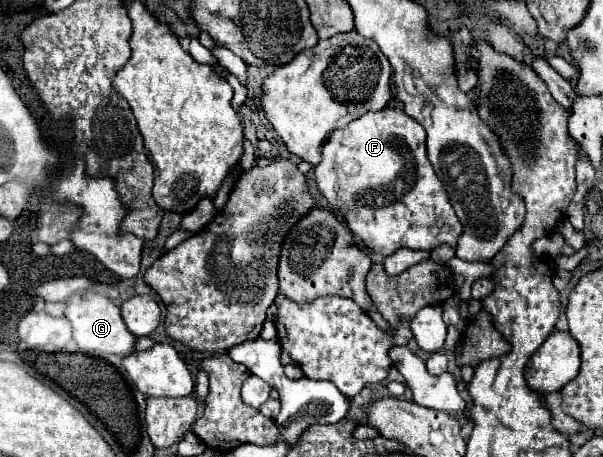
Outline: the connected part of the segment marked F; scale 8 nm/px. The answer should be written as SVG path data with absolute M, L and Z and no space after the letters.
M388 106L380 112L368 112L352 120L348 126L334 130L322 148L322 160L314 168L314 182L318 186L318 192L330 206L336 206L336 210L344 208L346 226L362 242L366 254L370 256L388 258L400 248L426 252L442 244L454 248L456 240L464 232L462 222L456 218L456 212L448 202L444 184L426 158L424 142L424 128L402 110Z

